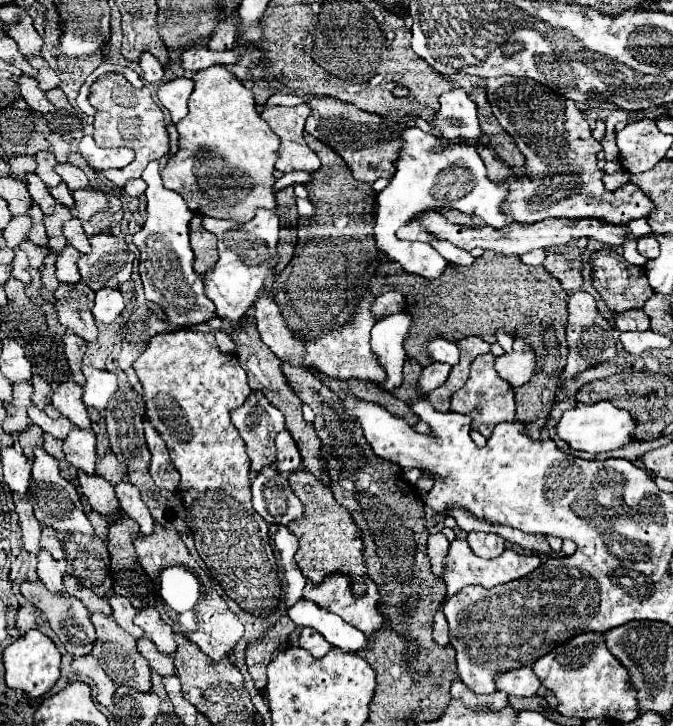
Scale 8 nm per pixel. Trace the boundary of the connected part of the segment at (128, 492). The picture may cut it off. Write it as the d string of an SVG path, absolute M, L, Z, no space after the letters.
M128 479L114 485L114 491L120 501L120 509L140 525L140 531L144 535L150 535L154 531L154 519L144 501L140 499L140 491Z

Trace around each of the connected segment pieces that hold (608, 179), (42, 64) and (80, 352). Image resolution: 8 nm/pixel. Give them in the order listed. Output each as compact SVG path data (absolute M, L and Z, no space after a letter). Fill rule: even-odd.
M618 171L618 173L614 173L614 175L604 175L602 181L604 181L604 187L612 191L612 189L616 189L616 187L622 187L622 185L630 183L630 173L628 173L628 171Z
M30 55L30 57L26 57L26 61L38 71L36 81L42 91L50 91L50 89L58 87L58 75L50 69L50 65L40 55Z
M66 331L62 335L62 343L64 343L64 353L66 353L66 359L68 359L70 373L72 373L74 381L78 385L84 385L84 375L82 375L80 367L82 367L82 357L86 353L86 341L82 337L78 337L76 333Z

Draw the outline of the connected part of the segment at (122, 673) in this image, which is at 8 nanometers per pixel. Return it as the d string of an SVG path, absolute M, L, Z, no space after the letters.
M92 613L90 621L96 629L96 643L92 649L92 655L98 659L100 667L108 673L108 677L116 683L116 685L128 685L140 691L150 691L150 667L148 661L136 651L136 639L130 637L130 633L126 633L124 629L118 629L120 625L104 613Z

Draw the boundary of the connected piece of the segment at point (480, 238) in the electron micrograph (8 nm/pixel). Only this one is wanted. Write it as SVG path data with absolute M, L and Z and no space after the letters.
M426 211L422 215L418 215L418 219L422 221L422 227L426 229L426 233L434 235L436 239L442 241L450 241L452 245L464 249L464 251L472 251L476 247L480 249L492 249L496 253L504 253L504 255L522 255L528 253L532 249L548 249L548 247L558 247L558 245L566 245L570 239L578 239L578 237L588 237L588 239L596 239L600 243L606 243L610 247L618 247L626 241L628 231L624 225L610 225L606 221L598 221L594 217L586 217L586 219L546 219L534 225L518 225L518 223L506 223L502 229L492 229L492 227L462 227L462 225L454 225L448 223L438 211Z

